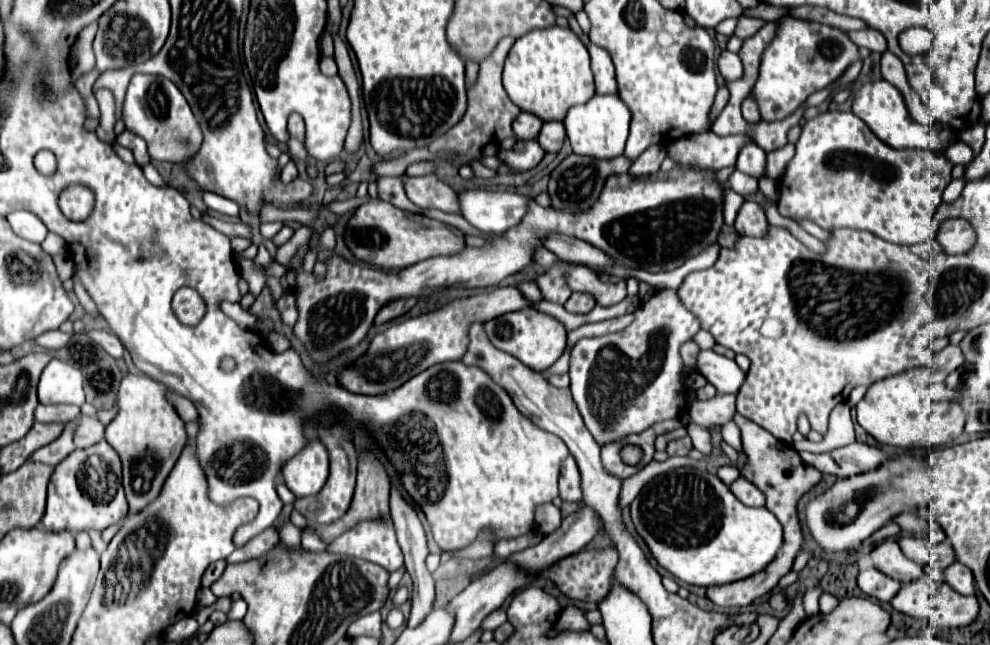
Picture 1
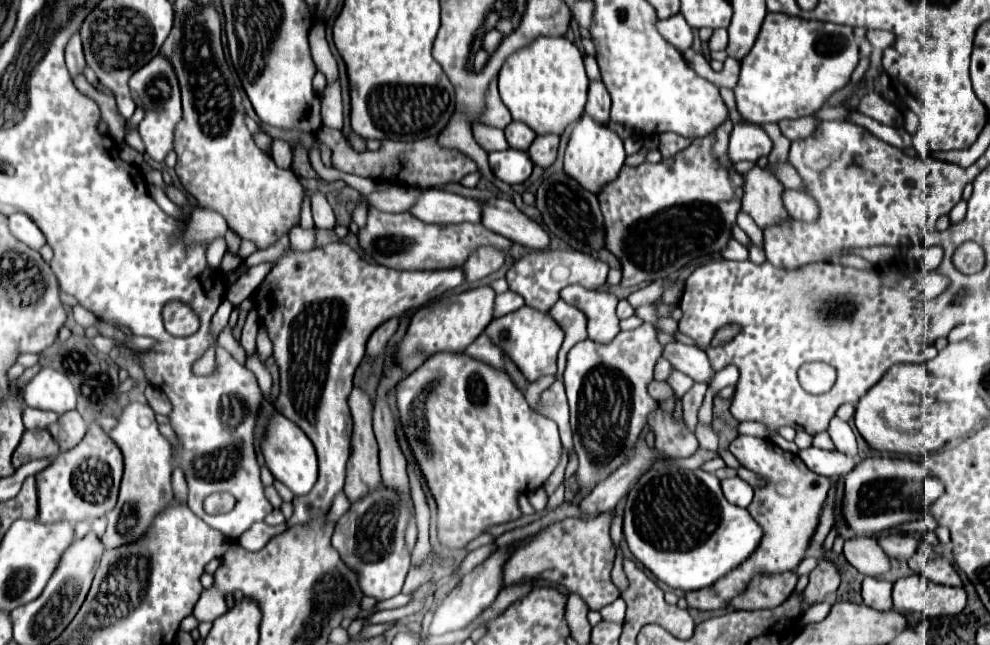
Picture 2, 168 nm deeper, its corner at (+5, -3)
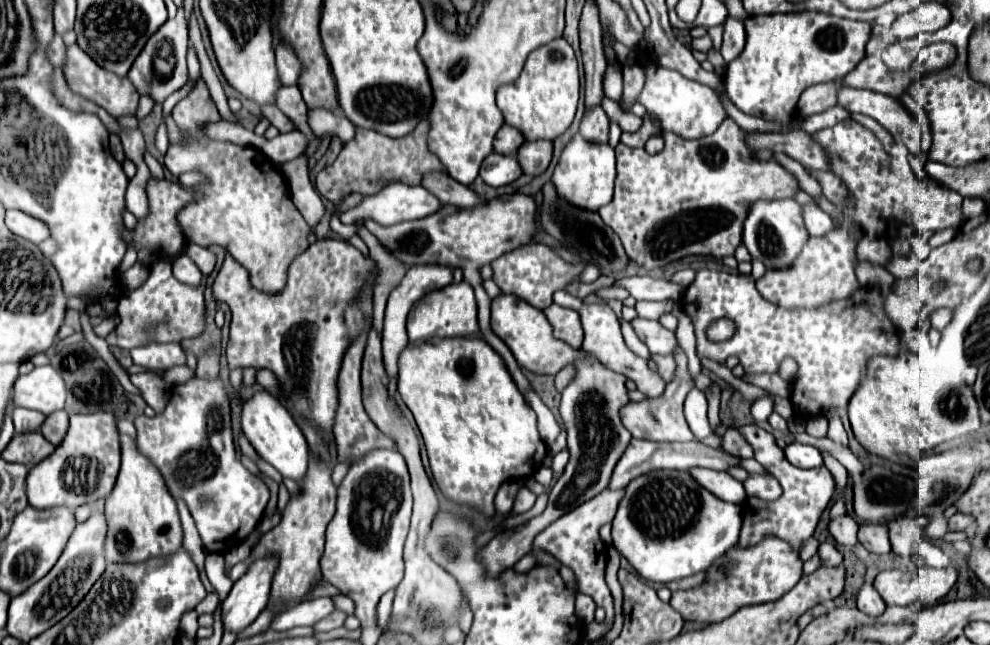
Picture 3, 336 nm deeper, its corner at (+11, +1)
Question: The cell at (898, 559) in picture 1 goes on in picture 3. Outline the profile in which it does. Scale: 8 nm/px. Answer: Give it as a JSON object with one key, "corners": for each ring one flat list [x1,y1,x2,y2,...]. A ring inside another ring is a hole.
{"corners":[[841,516,841,518,829,522,829,532,839,546,845,546,847,550,851,550,857,544,859,524,849,516]]}

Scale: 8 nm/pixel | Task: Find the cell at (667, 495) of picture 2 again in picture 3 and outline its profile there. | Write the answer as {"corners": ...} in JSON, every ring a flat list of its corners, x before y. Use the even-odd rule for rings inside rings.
{"corners":[[653,470,625,488,613,518,613,546,651,582,673,582,705,572,713,560,729,552,741,530,741,506,725,502,701,488,689,472]]}

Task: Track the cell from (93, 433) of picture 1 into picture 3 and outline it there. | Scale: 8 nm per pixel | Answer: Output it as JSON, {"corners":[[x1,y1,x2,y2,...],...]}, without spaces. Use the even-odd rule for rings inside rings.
{"corners":[[57,410,53,414,49,414,41,426,41,434,53,442,55,446,61,444,61,440,65,438,67,434,67,428,69,428,69,414,65,410]]}

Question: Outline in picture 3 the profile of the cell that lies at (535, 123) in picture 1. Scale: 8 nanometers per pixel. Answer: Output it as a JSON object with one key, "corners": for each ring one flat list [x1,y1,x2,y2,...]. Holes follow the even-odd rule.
{"corners":[[503,124,495,136,493,148,495,148,495,152,501,152,501,154,515,154,523,142,525,142,525,138,517,128]]}

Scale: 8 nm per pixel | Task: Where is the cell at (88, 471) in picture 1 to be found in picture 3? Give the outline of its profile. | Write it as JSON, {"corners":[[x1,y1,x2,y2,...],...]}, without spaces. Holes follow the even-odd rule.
{"corners":[[73,414,65,440,51,456,33,466,27,474,29,504,37,510,55,506,67,506,75,510,81,504,107,498,119,472,119,460,119,432,113,414]]}

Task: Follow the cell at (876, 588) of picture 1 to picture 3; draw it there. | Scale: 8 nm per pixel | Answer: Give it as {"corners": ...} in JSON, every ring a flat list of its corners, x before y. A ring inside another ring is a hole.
{"corners":[[863,584,857,594,857,608,869,616,881,616,885,612,885,602,873,584]]}

